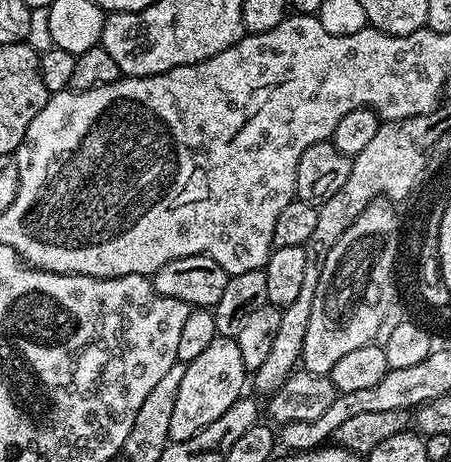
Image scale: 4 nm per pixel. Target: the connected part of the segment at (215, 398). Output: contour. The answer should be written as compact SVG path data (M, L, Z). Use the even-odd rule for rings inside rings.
M217 336L199 358L185 365L183 382L179 382L179 394L175 394L175 410L171 413L169 427L170 441L186 440L203 426L211 426L219 414L227 410L238 400L247 388L247 373L243 366L243 357L239 355L239 346L231 336Z

